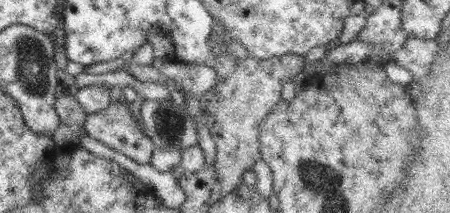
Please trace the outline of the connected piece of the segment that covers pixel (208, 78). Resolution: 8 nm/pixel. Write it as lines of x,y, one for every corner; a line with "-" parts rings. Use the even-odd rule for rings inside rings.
155,58
153,66
164,76
177,82
181,88
187,90
185,95
185,108
192,118
195,119
195,127
198,133
198,145
202,148
205,156
205,167
214,164
216,156
216,144
211,136
210,128
206,127
207,117
201,110
200,97
208,92
217,81
217,72
205,64
198,63
173,63
168,60

